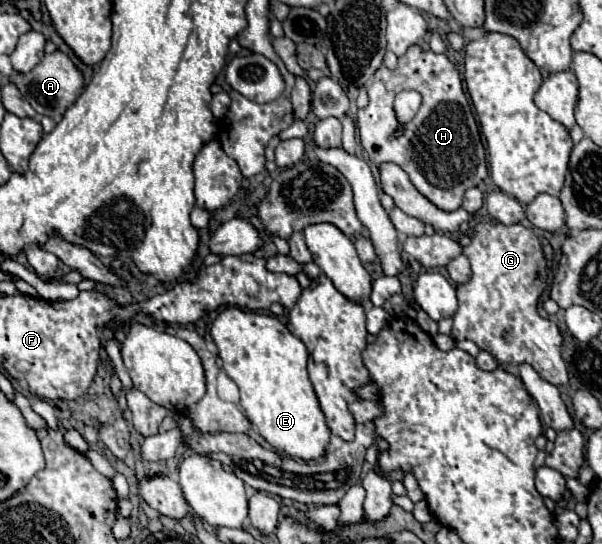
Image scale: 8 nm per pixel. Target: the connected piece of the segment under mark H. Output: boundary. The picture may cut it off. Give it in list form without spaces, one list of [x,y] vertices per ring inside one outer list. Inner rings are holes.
[[[412,46],[398,58],[396,70],[382,66],[376,70],[368,96],[368,106],[358,110],[358,130],[362,148],[366,150],[370,162],[376,166],[382,162],[398,164],[410,176],[414,188],[434,206],[446,212],[458,210],[462,206],[464,192],[480,186],[488,174],[488,168],[480,132],[472,116],[470,102],[464,96],[456,66],[446,58],[446,54],[434,54],[432,50],[424,52],[420,46]],[[402,90],[420,92],[422,106],[414,120],[406,124],[404,134],[400,138],[392,138],[392,132],[396,130],[392,102]]]

